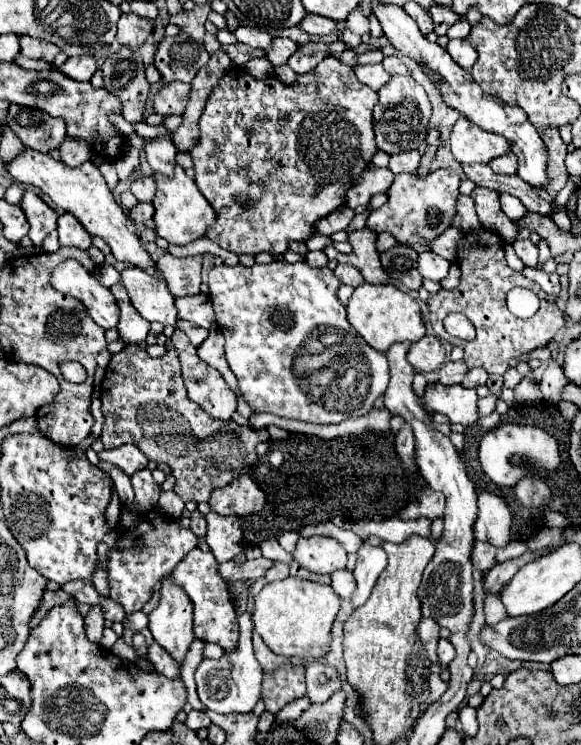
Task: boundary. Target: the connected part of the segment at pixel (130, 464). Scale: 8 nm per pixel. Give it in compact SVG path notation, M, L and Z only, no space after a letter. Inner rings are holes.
M126 443L126 445L120 445L110 451L106 449L106 451L98 453L98 457L102 461L110 461L110 463L118 465L128 475L132 475L132 473L136 473L136 469L142 469L148 465L146 455L134 443Z

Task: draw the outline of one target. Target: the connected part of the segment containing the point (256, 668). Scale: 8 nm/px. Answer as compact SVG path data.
M245 611L238 617L239 642L238 651L224 653L222 659L202 659L198 665L194 679L198 685L198 697L204 707L216 713L250 713L260 699L262 689L262 667L254 657L252 643L252 614Z

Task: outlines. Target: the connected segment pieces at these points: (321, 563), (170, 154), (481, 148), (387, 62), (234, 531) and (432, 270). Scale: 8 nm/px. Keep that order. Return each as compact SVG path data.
M334 537L298 539L294 559L312 573L334 573L346 567L346 551Z
M170 135L158 137L158 139L146 139L144 153L146 153L150 167L156 173L162 173L168 177L172 175L172 169L176 165L176 147L174 147Z
M460 117L450 133L452 155L458 163L490 163L492 159L510 151L508 141L496 133L484 131L472 125L466 117Z
M384 57L382 65L390 75L410 75L410 69L398 57Z
M210 511L206 515L208 531L206 531L206 543L210 545L210 551L214 553L218 563L232 561L242 551L242 527L238 517L234 515L218 515Z
M422 251L418 255L418 271L422 277L428 277L432 281L442 281L448 275L448 269L450 263L432 251Z

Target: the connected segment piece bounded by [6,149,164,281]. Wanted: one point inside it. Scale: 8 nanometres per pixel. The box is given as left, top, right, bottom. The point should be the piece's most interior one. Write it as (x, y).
(82, 191)

